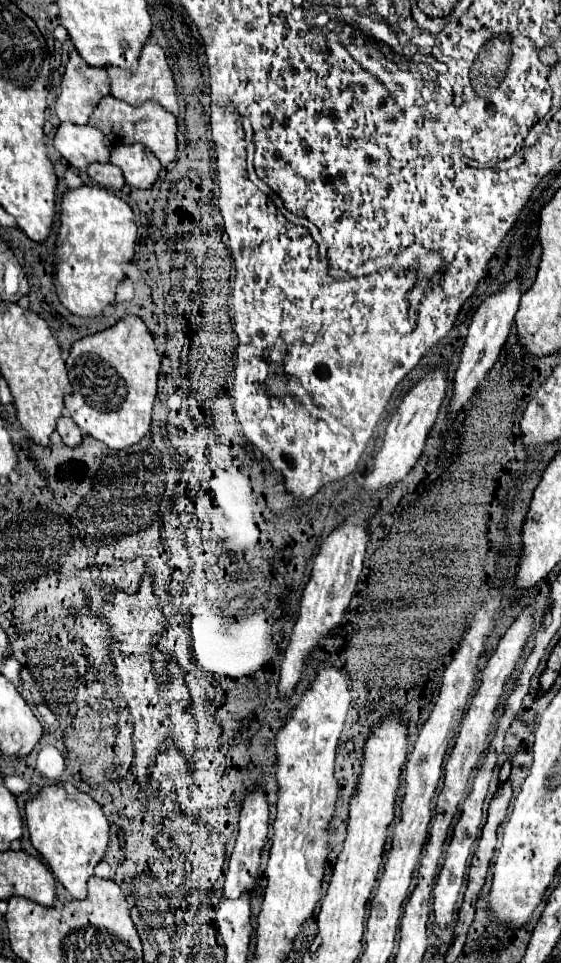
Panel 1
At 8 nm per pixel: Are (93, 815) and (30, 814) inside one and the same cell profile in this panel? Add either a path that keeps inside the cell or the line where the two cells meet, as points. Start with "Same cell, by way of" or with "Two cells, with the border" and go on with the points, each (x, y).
Same cell, by way of (91, 813), (45, 826)

